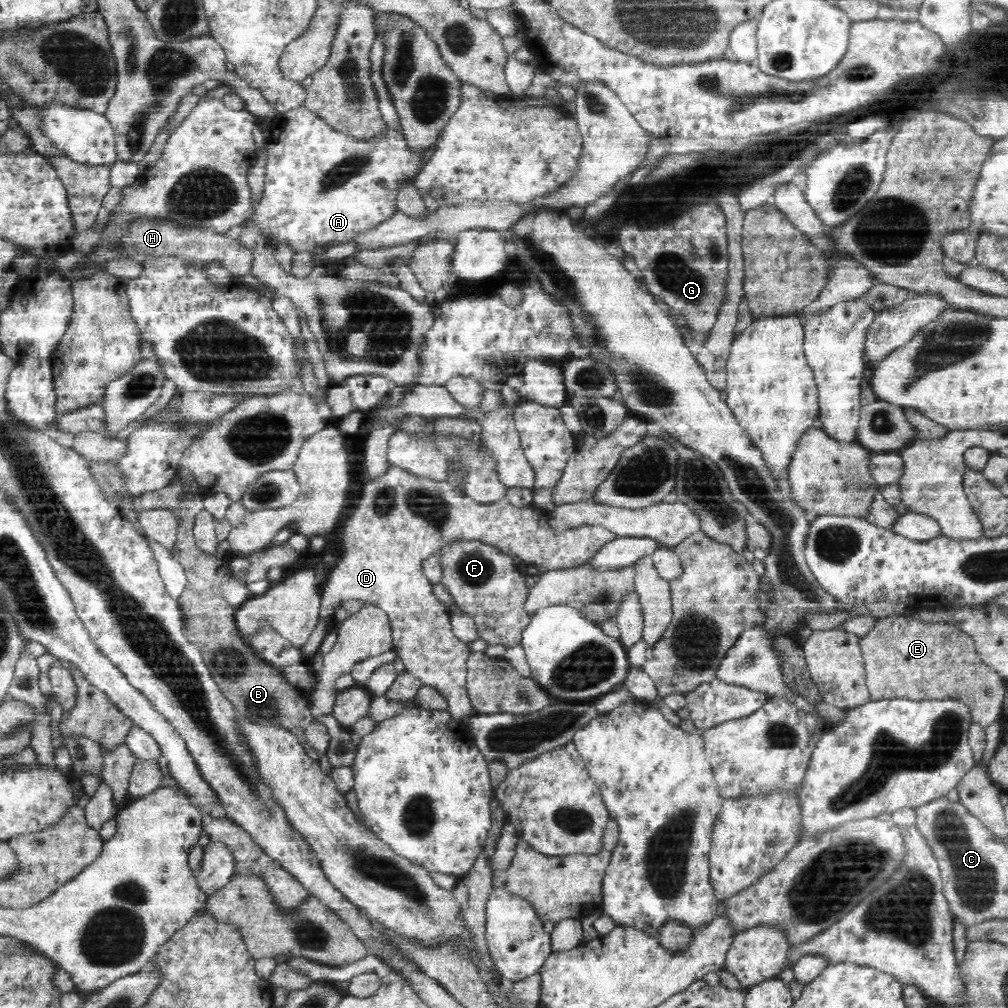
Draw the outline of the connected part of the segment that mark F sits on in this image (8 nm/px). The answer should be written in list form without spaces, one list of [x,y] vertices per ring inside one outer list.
[[[454,544],[438,557],[445,566],[445,575],[441,583],[455,599],[458,609],[474,620],[478,639],[487,642],[488,645],[502,645],[506,650],[520,646],[522,631],[532,618],[525,610],[531,588],[526,585],[526,576],[517,568],[514,561],[486,544]]]

